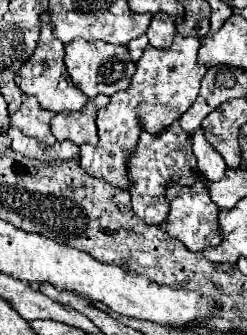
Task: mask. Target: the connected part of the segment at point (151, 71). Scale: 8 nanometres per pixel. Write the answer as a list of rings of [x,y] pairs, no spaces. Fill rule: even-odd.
[[[176,34],[170,48],[154,48],[146,46],[144,56],[136,62],[136,72],[132,76],[132,84],[124,92],[116,92],[110,96],[108,106],[100,108],[96,124],[100,142],[96,146],[82,144],[80,146],[80,166],[96,178],[106,180],[108,184],[128,190],[128,172],[126,162],[136,148],[140,128],[148,132],[160,132],[164,126],[178,120],[196,100],[200,92],[200,80],[206,70],[204,64],[198,62],[200,38]],[[142,118],[142,122],[138,120]]]

